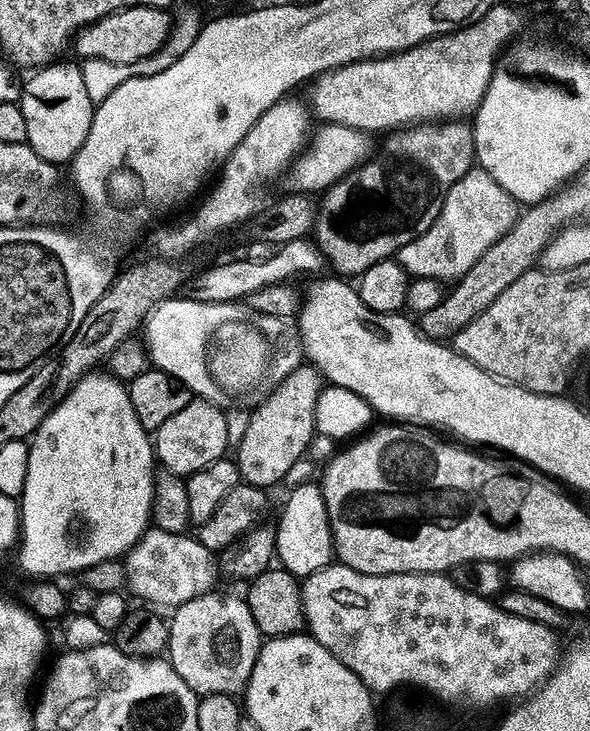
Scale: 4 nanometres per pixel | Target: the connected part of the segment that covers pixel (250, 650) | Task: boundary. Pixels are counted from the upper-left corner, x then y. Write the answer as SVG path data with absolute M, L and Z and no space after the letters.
M213 590L177 603L176 613L168 620L167 659L182 682L200 698L243 693L262 643L247 599L240 597L239 600L220 591Z

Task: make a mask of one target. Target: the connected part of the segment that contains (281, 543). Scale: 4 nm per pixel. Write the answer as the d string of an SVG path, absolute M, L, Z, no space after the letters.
M319 483L300 484L288 496L284 509L280 512L280 521L275 521L276 560L279 567L290 574L303 578L322 570L333 563L332 527L326 514L324 493Z

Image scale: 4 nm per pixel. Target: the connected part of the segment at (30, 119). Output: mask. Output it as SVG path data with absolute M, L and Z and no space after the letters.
M53 62L37 67L32 77L25 79L19 98L22 118L26 118L28 144L42 160L54 165L67 165L86 142L94 111L94 102L86 94L86 82L82 82L82 67L77 64Z

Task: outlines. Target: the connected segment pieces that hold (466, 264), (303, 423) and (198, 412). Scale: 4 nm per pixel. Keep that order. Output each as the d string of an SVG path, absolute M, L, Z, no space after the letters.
M473 167L471 172L467 172L458 182L454 182L454 186L450 186L450 190L444 195L438 218L432 223L430 230L415 236L406 246L400 248L400 265L412 278L421 276L441 282L459 281L460 277L466 274L466 270L470 270L470 266L474 266L474 262L478 262L478 258L482 258L482 254L486 254L486 250L490 250L490 246L498 242L498 238L502 238L511 230L517 215L518 204L512 195L502 190L502 186L498 186L498 182L494 182L494 178L490 178L490 174L483 168Z
M302 362L294 370L290 370L290 374L286 374L286 378L282 378L282 382L278 382L278 386L265 400L251 409L250 426L246 426L246 430L238 437L237 444L240 445L237 446L236 453L234 453L243 483L272 490L279 480L287 478L288 471L303 458L304 454L306 456L312 447L312 439L317 434L314 406L318 406L318 394L324 387L326 387L326 381L320 375L320 371L313 364Z
M193 398L178 414L162 422L154 434L154 456L163 471L174 476L190 477L210 462L225 459L230 441L225 409L199 398Z

